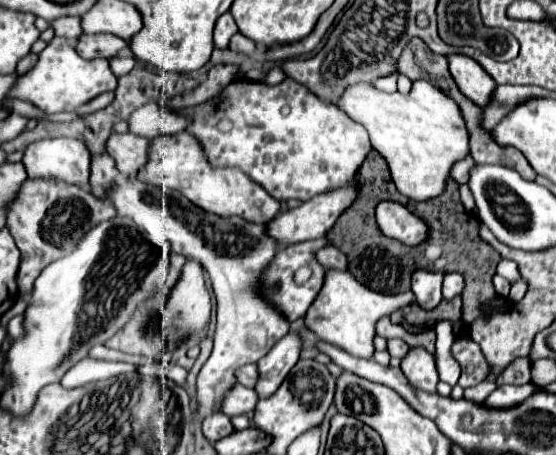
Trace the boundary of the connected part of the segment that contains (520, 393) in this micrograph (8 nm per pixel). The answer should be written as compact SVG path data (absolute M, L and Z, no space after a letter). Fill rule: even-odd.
M533 382L523 384L523 386L499 386L495 392L491 392L491 394L481 402L481 406L497 408L497 410L515 408L515 406L519 406L523 400L527 400L535 390L537 390L537 386L535 386Z

